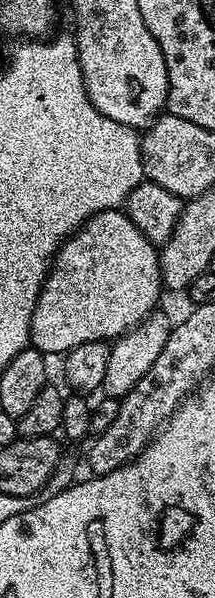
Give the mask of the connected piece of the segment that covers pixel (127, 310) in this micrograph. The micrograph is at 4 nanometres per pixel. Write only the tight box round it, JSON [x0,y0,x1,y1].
[30,208,164,355]

